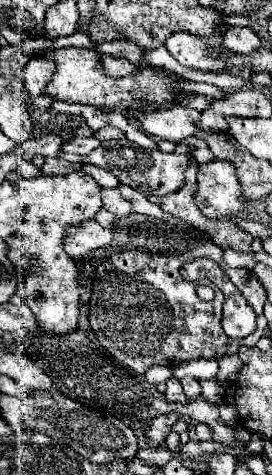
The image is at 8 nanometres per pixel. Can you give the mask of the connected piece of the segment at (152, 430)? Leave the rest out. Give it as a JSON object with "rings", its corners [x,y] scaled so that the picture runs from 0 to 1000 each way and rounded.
{"rings":[[[651,869],[599,872],[551,880],[544,888],[544,905],[537,905],[537,922],[551,922],[551,931],[581,935],[581,931],[603,931],[610,918],[629,907],[636,893],[658,882]]]}

